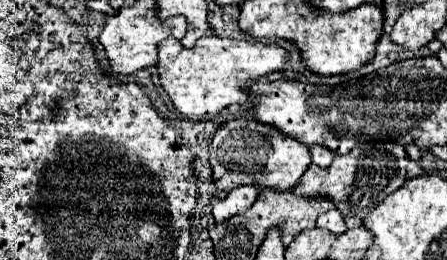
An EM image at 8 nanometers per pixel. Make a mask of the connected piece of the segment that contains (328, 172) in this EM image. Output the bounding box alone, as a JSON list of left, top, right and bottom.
[292,141,410,219]

